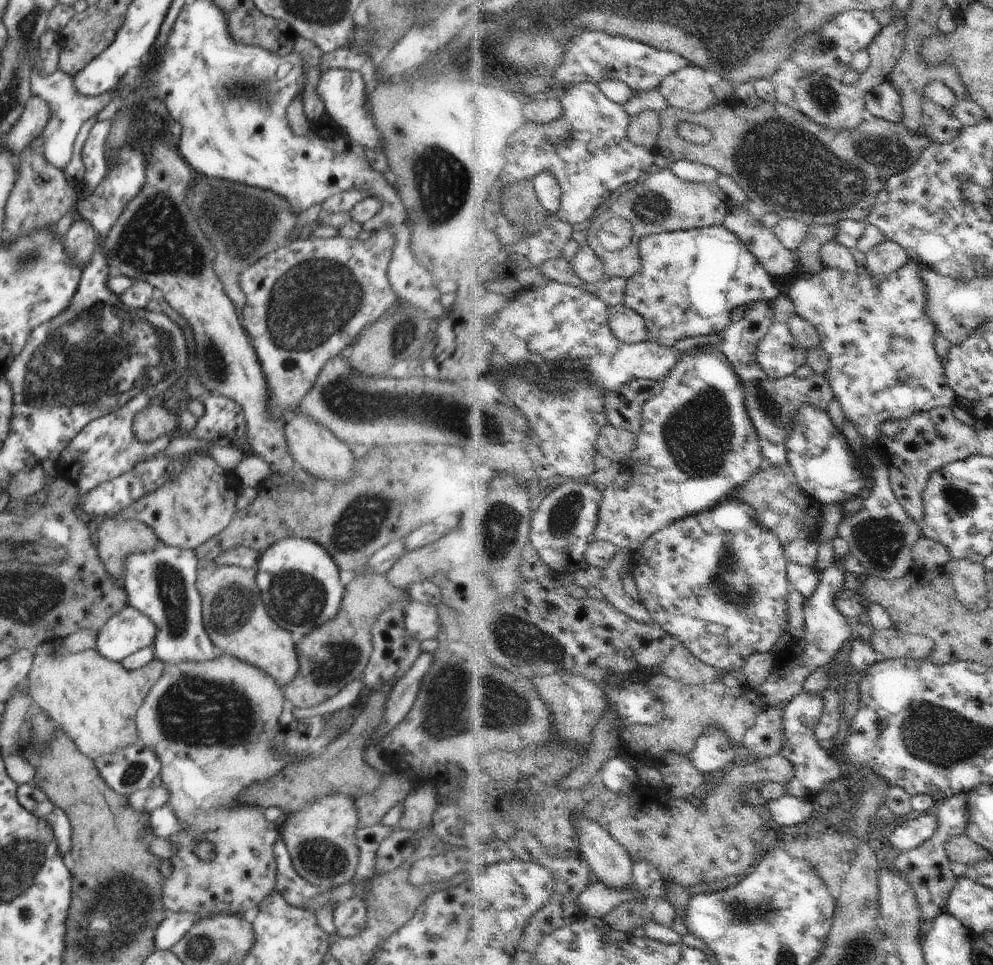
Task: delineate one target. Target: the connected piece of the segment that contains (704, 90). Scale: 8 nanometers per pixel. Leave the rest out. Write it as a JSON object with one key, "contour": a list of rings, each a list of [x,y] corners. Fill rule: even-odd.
{"contour":[[[691,65],[671,75],[659,90],[668,98],[671,107],[696,114],[706,112],[718,105],[718,98],[705,71]]]}

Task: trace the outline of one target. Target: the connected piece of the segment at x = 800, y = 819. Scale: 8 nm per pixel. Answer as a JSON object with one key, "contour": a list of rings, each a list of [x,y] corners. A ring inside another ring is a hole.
{"contour":[[[784,794],[776,800],[767,802],[772,817],[782,826],[798,826],[808,822],[816,808],[813,799],[802,799],[792,794]]]}

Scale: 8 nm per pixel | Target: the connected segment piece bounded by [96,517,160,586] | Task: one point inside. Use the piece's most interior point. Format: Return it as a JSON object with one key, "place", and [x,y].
{"place":[117,538]}

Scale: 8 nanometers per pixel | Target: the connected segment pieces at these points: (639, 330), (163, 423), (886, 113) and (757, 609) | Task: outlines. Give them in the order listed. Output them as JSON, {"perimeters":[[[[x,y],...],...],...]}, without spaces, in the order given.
{"perimeters":[[[[628,304],[611,307],[610,314],[612,332],[618,340],[637,344],[650,339],[651,333],[646,318]]],[[[158,405],[146,406],[142,412],[134,416],[133,433],[135,438],[142,443],[156,440],[160,436],[171,436],[172,432],[179,430],[176,416]]],[[[887,81],[867,94],[867,109],[875,117],[894,123],[903,123],[905,116],[904,100],[898,88]]],[[[736,498],[729,499],[718,504],[713,510],[680,520],[669,528],[656,532],[644,546],[635,551],[633,558],[633,577],[639,588],[641,600],[652,618],[707,664],[724,668],[726,671],[742,670],[756,652],[773,652],[780,638],[790,629],[789,599],[794,591],[789,578],[791,560],[786,554],[786,547],[782,544],[782,540],[774,532],[758,524],[756,508],[746,502],[741,502]]]]}

